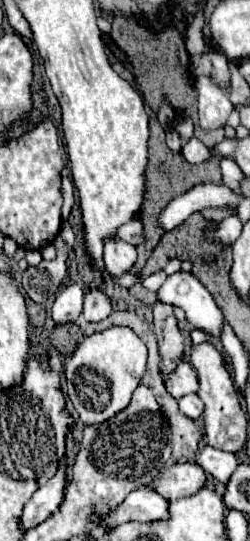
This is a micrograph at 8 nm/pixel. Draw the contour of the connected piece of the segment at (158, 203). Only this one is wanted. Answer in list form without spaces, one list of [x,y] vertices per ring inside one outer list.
[[[147,105],[147,111],[151,115],[149,121],[149,129],[151,129],[151,137],[149,137],[149,165],[147,165],[147,189],[145,189],[145,203],[143,209],[139,213],[139,219],[145,225],[145,241],[137,247],[139,251],[139,261],[147,261],[149,255],[153,253],[153,249],[157,247],[159,239],[163,237],[163,227],[159,227],[159,211],[163,211],[163,207],[167,207],[167,203],[183,193],[187,193],[191,187],[199,185],[199,183],[221,183],[221,171],[219,171],[219,161],[217,159],[209,159],[203,165],[191,165],[185,161],[183,155],[173,153],[167,145],[165,145],[165,129],[163,125],[157,121],[157,115],[151,111],[151,107]]]

